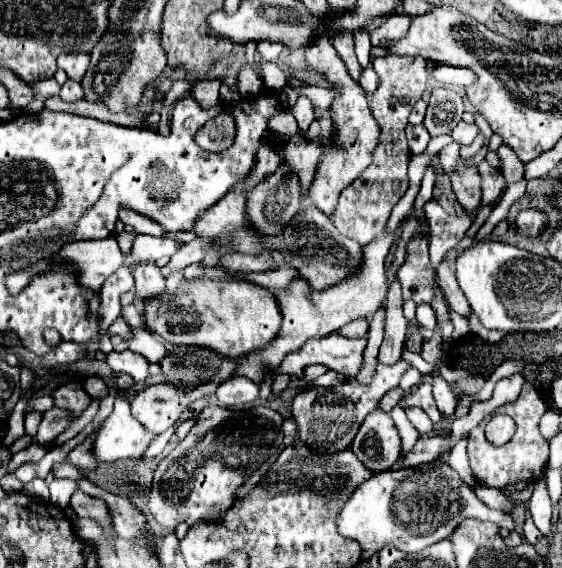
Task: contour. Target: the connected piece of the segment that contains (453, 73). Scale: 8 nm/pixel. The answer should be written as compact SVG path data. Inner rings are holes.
M451 65L431 69L431 75L435 77L435 81L439 85L453 87L453 89L465 89L465 87L473 85L475 77L477 77L471 69L459 69L459 67L451 67Z

